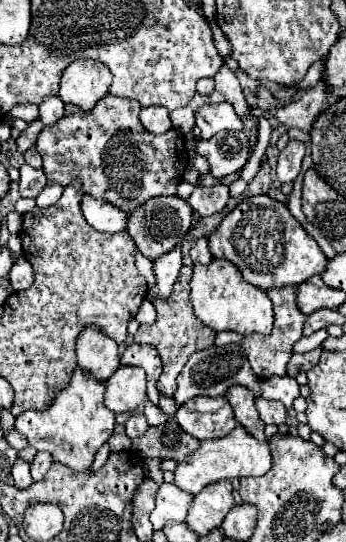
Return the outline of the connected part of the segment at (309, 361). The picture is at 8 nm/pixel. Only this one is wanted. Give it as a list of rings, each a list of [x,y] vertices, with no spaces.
[[[317,347],[317,349],[307,351],[307,353],[295,353],[295,355],[289,359],[289,363],[287,363],[287,375],[295,377],[295,375],[301,373],[301,371],[309,371],[313,365],[317,365],[321,351],[323,351],[323,349]]]

